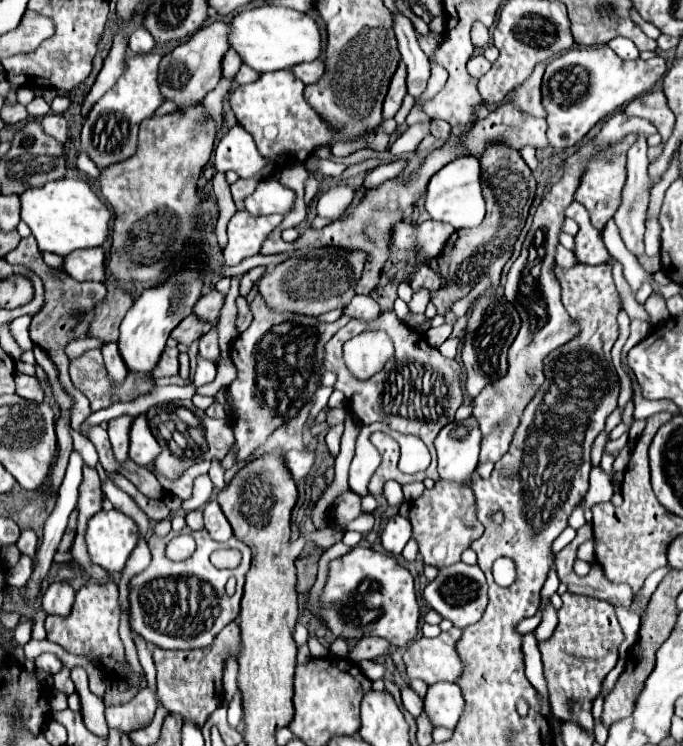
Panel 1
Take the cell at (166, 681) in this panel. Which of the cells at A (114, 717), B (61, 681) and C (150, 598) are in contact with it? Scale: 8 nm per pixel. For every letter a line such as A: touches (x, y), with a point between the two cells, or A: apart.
A: touches (156, 696)
B: apart
C: touches (197, 647)

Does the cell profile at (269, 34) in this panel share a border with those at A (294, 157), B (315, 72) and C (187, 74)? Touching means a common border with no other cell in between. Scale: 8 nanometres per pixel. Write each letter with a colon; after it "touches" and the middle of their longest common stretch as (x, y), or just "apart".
A: touches (276, 71)
B: touches (306, 62)
C: touches (229, 33)

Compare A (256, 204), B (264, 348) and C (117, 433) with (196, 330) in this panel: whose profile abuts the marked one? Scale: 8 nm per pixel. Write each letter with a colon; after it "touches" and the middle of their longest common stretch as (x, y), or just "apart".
A: apart
B: apart
C: apart

